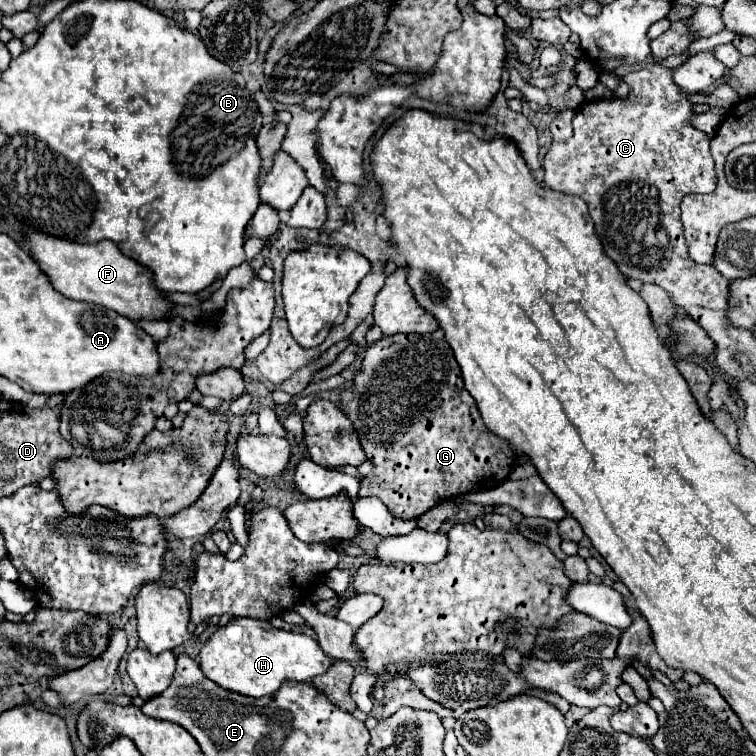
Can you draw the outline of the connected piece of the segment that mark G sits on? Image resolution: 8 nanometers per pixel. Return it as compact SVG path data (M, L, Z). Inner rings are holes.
M440 328L430 334L386 336L370 344L364 352L362 368L354 374L352 382L352 388L342 390L342 410L354 424L360 446L374 466L374 470L360 480L358 496L380 498L392 516L404 520L418 518L440 500L496 486L514 470L516 454L504 438L498 438L484 426Z

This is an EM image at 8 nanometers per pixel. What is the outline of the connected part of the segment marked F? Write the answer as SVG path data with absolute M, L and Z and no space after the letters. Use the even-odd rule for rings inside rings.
M22 228L22 232L30 244L30 256L40 264L40 270L60 294L82 302L102 304L130 320L164 320L166 314L170 314L172 304L154 288L152 272L132 258L126 258L110 240L76 244L44 232L34 232L34 228Z

